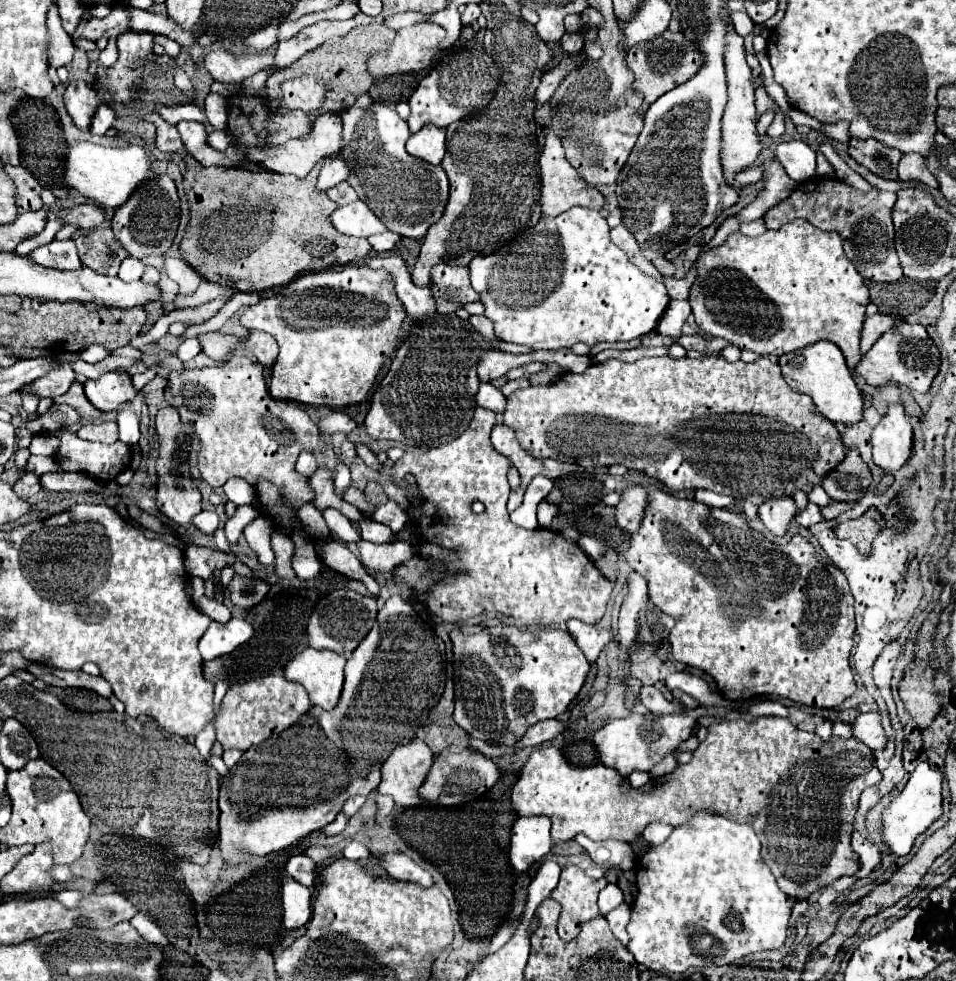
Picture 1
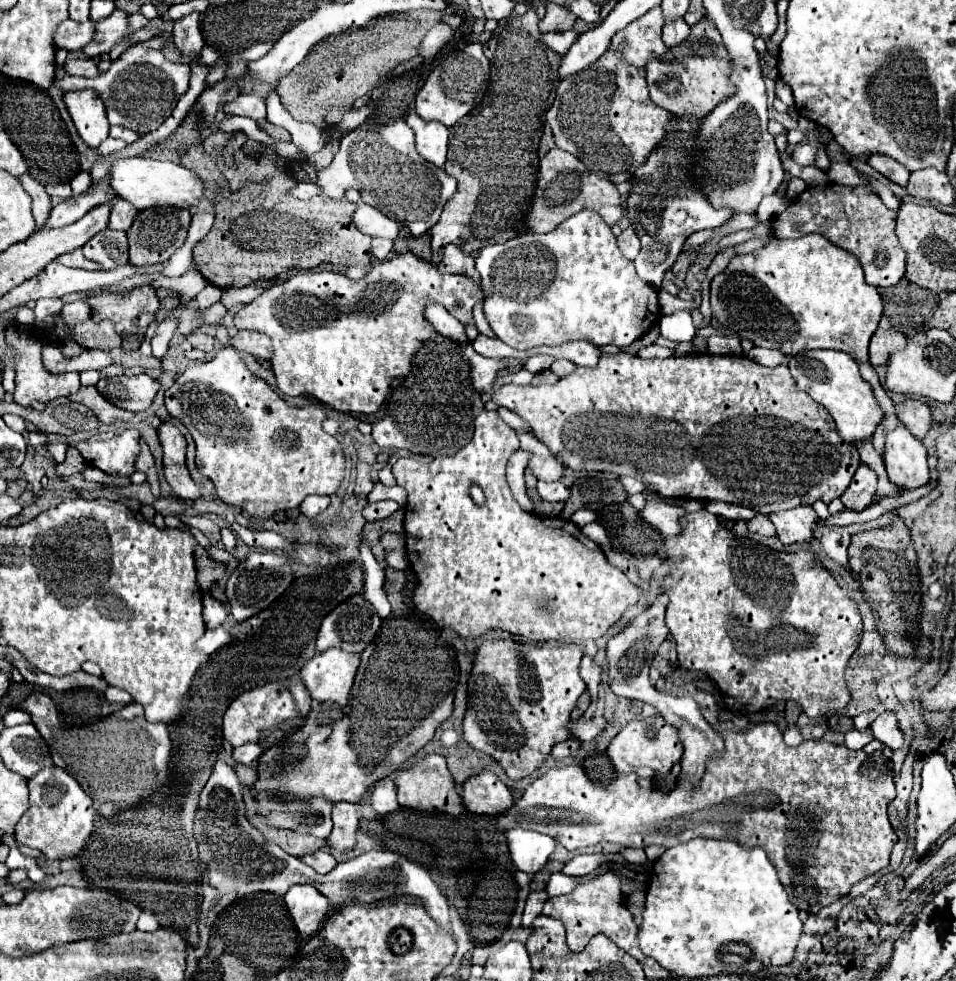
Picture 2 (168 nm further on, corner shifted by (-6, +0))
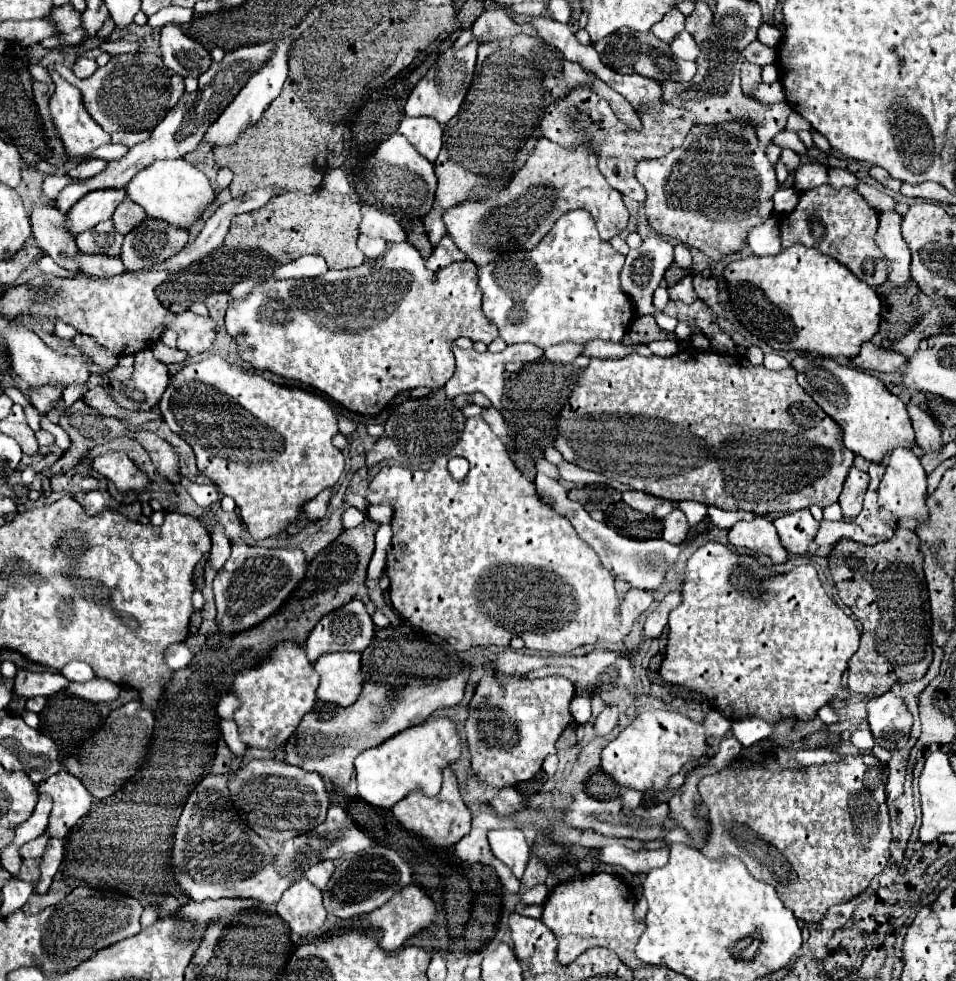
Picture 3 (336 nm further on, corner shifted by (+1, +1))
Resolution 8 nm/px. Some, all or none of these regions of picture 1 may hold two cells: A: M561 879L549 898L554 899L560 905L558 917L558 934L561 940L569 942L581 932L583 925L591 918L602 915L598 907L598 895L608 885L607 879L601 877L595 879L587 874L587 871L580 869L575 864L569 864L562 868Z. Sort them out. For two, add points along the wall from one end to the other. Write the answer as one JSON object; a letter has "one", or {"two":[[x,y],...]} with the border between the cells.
{"A":"one"}

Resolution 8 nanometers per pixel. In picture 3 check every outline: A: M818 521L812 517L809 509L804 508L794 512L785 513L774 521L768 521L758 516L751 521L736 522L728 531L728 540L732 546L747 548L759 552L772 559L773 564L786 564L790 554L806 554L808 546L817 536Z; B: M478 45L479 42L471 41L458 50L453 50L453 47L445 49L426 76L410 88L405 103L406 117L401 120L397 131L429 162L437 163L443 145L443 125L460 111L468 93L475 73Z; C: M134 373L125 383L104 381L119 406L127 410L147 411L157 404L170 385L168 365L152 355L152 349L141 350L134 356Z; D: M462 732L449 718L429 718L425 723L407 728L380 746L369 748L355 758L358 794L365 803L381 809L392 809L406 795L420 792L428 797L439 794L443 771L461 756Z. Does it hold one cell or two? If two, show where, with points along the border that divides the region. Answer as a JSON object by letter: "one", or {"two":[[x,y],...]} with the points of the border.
{"A":{"two":[[773,521],[777,536],[789,554]]},"B":{"two":[[406,116],[425,115],[433,117],[442,125]]},"C":"one","D":"one"}

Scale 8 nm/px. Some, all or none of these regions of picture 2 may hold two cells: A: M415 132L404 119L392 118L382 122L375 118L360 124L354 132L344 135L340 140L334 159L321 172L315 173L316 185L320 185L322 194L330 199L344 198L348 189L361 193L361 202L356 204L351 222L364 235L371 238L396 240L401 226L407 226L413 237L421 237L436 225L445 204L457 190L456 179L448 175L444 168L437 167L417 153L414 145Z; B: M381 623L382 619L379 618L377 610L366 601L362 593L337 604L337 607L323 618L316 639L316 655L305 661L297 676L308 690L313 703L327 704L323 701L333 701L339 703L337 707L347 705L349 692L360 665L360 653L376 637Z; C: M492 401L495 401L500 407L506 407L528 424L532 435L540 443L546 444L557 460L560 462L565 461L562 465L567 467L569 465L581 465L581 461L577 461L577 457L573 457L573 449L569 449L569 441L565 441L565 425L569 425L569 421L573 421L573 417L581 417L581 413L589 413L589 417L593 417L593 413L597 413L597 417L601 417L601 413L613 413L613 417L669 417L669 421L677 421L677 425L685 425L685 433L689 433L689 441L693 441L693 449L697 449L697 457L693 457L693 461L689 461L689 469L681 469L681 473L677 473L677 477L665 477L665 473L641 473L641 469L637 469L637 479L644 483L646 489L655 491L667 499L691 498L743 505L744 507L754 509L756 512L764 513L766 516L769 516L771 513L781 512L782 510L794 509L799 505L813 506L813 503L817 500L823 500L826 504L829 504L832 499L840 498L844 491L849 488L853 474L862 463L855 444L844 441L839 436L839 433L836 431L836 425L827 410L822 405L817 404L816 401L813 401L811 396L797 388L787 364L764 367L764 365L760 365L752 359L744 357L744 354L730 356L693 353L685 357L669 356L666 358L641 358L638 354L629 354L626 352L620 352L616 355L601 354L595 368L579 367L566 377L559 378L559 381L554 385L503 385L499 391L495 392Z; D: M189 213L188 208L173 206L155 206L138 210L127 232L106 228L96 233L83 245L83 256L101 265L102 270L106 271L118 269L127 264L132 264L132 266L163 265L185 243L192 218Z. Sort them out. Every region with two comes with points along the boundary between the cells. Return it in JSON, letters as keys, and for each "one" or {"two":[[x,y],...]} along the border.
{"A":{"two":[[361,201],[371,204],[401,225]]},"B":{"two":[[316,652],[330,647],[338,647],[348,652],[359,654]]},"C":"one","D":{"two":[[126,232],[128,260],[130,263]]}}

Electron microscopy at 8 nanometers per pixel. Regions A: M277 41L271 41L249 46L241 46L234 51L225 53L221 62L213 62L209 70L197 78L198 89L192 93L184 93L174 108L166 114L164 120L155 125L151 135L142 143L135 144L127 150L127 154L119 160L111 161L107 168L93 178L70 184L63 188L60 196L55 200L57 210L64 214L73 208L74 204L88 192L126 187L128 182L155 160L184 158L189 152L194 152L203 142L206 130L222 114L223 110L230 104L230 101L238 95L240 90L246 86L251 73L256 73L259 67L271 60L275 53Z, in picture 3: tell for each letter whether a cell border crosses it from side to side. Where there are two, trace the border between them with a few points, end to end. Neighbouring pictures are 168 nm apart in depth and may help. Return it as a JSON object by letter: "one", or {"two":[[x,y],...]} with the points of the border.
{"A":"one"}

